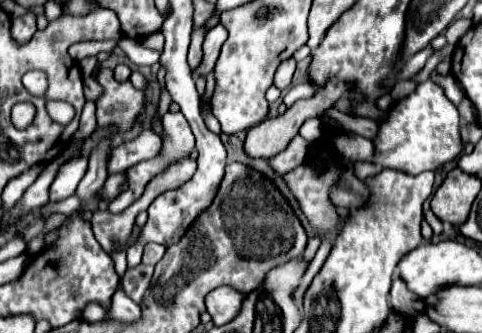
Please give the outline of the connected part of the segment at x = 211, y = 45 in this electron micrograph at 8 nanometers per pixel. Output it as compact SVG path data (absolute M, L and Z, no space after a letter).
M217 23L213 29L207 31L207 37L203 41L203 59L201 59L201 63L199 63L197 71L195 71L197 75L199 73L207 75L215 67L215 59L219 55L221 45L225 43L225 39L227 39L227 29L221 23Z

